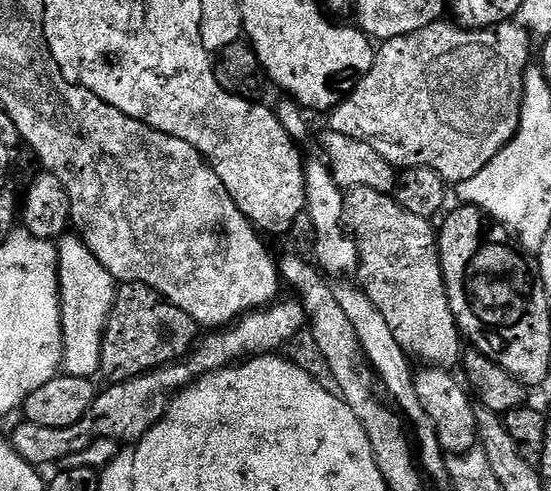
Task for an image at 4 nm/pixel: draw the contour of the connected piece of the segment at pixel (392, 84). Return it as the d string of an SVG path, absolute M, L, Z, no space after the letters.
M441 20L418 32L389 38L377 49L374 64L368 75L360 81L358 88L354 88L354 92L348 95L335 110L331 111L330 129L340 132L342 136L350 136L354 140L362 140L366 144L370 144L370 148L374 148L374 152L378 152L390 165L397 168L425 166L441 174L445 183L448 184L459 184L470 180L470 176L478 176L478 172L482 172L482 168L486 168L486 164L490 164L490 160L494 160L494 156L498 156L498 152L502 152L502 148L506 148L506 144L510 144L510 140L518 132L524 107L524 77L530 68L531 62L528 61L531 58L533 61L534 58L532 41L534 38L530 31L516 20L499 22L497 26L487 26L485 30L469 30L455 21Z

